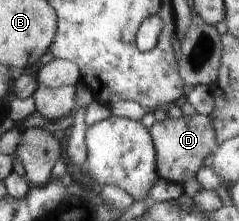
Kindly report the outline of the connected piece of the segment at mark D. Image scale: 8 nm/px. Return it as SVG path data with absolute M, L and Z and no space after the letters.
M196 114L193 117L167 117L163 122L156 122L150 129L155 149L156 172L168 182L183 184L187 179L196 176L201 165L210 162L218 147L214 125L210 116Z

